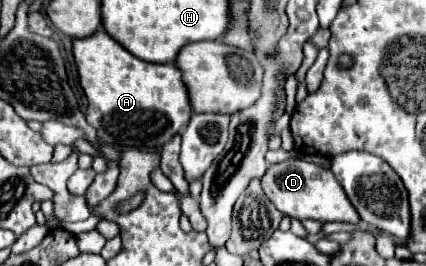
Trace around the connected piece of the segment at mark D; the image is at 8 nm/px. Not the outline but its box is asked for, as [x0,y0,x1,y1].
[263,158,361,224]

